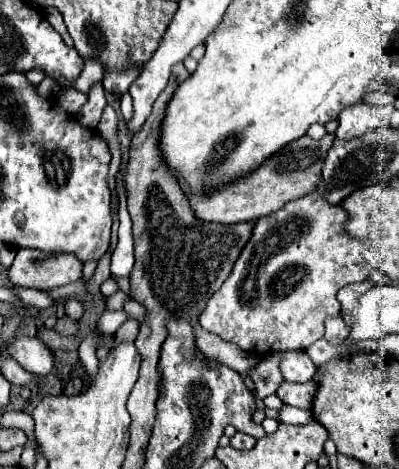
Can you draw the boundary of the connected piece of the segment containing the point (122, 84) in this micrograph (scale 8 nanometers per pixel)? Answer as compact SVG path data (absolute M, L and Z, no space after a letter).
M136 66L136 70L124 70L124 74L112 74L112 70L106 70L104 90L120 98L124 92L128 92L128 88L136 80L138 72L140 72L140 66Z

